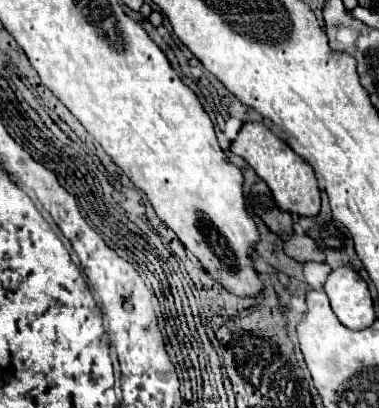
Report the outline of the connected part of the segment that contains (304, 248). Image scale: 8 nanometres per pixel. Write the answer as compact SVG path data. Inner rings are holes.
M293 233L291 239L285 243L285 253L299 263L309 263L309 261L323 263L325 261L323 251L317 247L317 243L309 235Z

